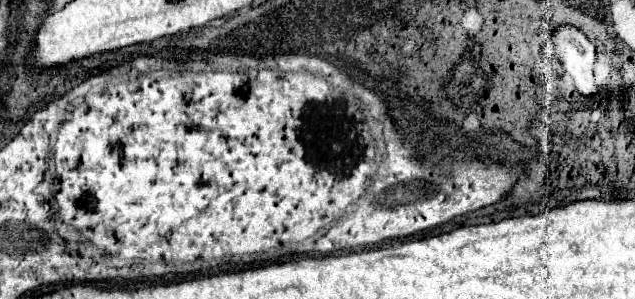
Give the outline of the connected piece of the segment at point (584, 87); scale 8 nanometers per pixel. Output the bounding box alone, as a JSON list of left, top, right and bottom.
[553,28,599,98]

